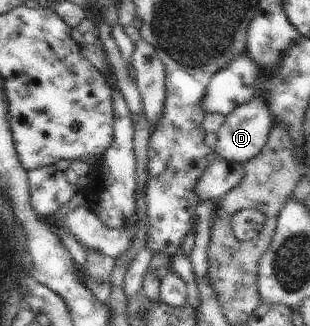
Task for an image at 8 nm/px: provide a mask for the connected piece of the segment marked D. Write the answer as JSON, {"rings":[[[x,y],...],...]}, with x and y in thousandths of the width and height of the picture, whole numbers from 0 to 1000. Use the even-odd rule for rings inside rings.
{"rings":[[[810,301],[729,353],[723,380],[706,393],[703,423],[690,445],[706,485],[790,506],[855,451],[868,405],[884,387],[874,337],[855,301]]]}

